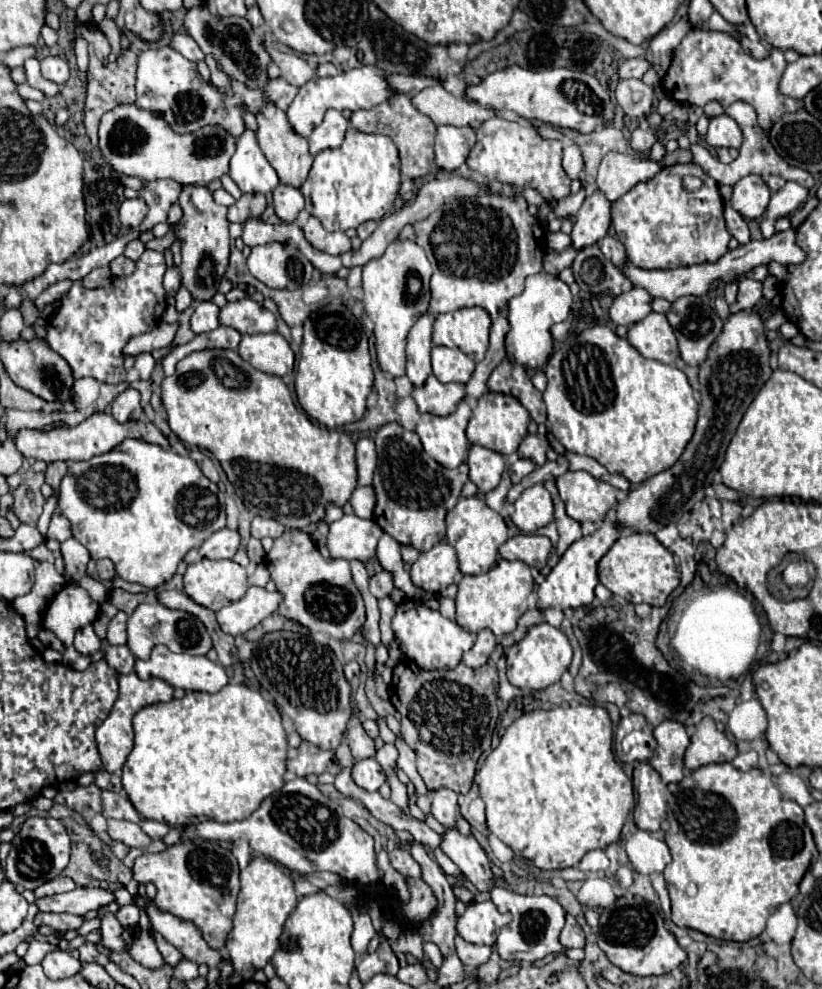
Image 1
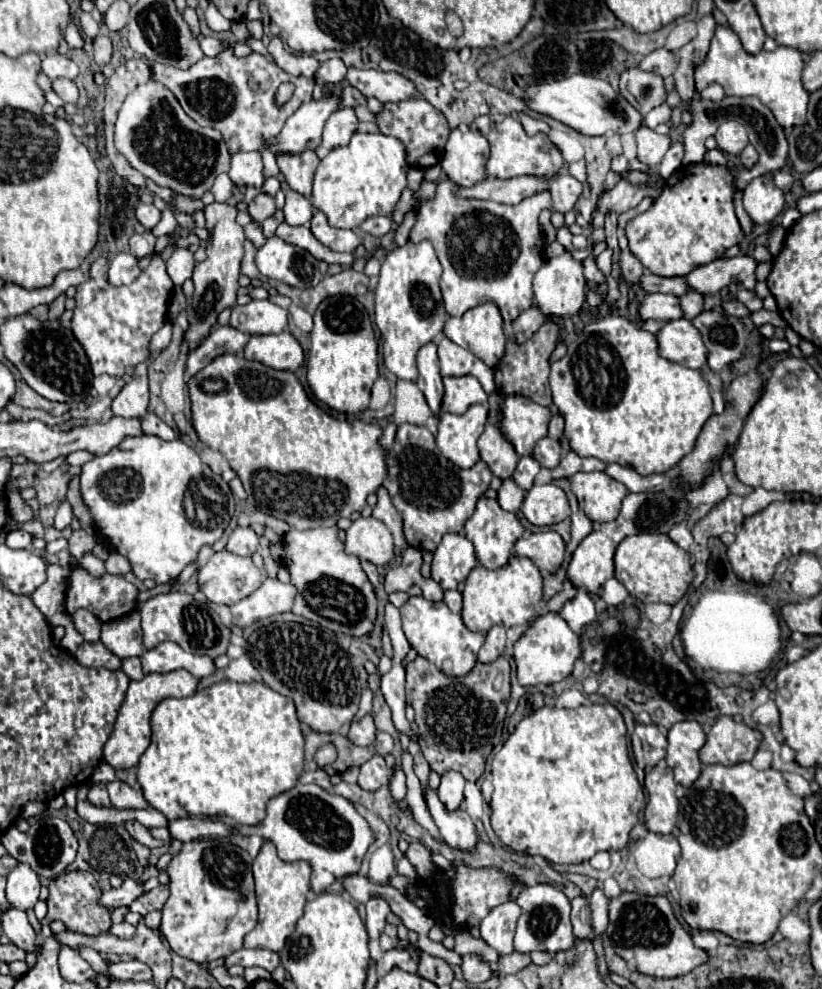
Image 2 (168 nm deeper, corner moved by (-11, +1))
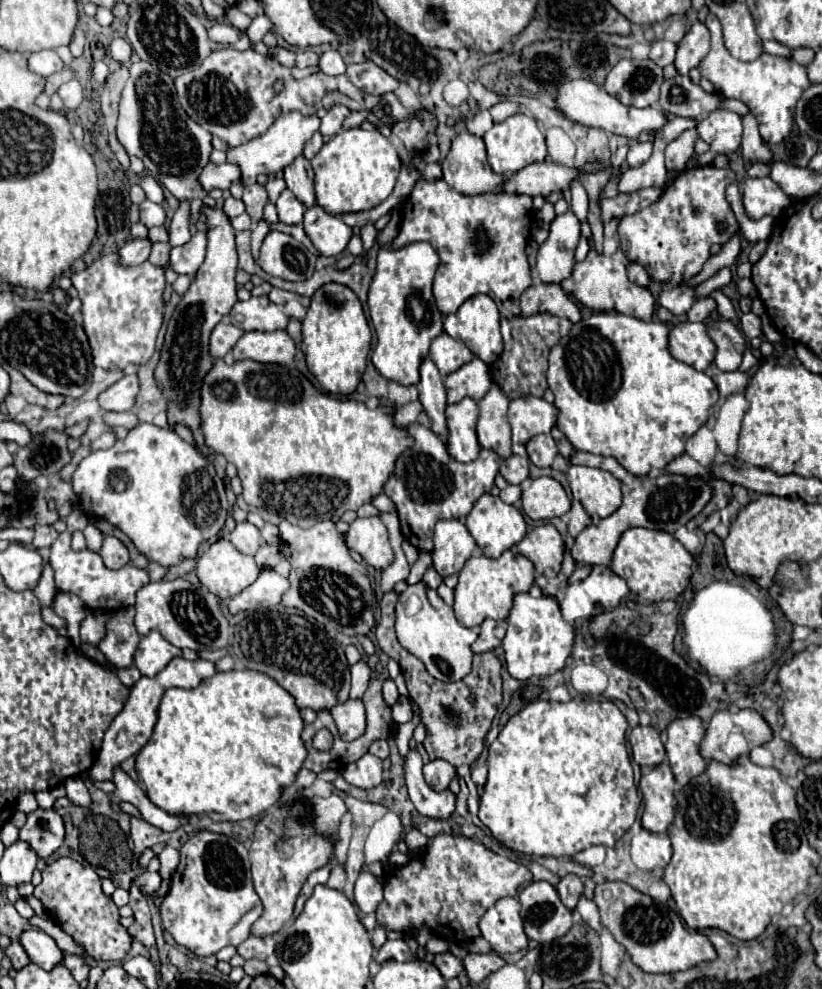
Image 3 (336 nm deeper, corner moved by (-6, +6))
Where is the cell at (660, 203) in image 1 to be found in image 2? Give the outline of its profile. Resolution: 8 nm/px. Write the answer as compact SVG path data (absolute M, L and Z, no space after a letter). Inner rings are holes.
M705 162L681 166L669 176L669 180L665 180L665 186L653 206L627 222L625 234L629 238L629 250L649 272L657 276L687 276L693 268L723 256L727 248L743 240L743 230L733 210L733 178L729 170L725 166L711 166Z

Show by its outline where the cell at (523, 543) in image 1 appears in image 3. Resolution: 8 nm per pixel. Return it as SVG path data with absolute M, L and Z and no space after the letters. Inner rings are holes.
M546 523L534 527L534 531L528 533L516 547L524 557L528 557L534 563L534 567L542 575L556 577L560 573L564 557L564 539L554 525Z

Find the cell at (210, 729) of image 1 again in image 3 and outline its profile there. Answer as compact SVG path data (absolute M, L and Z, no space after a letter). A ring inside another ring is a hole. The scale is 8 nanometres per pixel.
M244 669L216 673L194 689L168 689L162 697L158 723L150 741L136 755L136 771L146 785L148 799L172 815L222 813L226 821L240 821L262 815L278 803L284 787L292 785L306 759L300 737L304 721L294 697L272 677Z

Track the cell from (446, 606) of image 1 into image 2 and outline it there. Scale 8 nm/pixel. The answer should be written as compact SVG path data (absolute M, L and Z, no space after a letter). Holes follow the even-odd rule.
M447 590L447 592L445 592L445 596L443 596L443 602L449 606L449 610L451 610L451 612L455 612L455 614L459 614L459 612L461 612L463 598L461 598L461 594L459 594L457 590Z

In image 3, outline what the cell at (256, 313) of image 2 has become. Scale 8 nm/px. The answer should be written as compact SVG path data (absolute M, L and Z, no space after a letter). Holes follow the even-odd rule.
M266 295L238 301L230 311L230 323L242 331L272 331L286 329L290 317L284 313L284 305L272 303Z

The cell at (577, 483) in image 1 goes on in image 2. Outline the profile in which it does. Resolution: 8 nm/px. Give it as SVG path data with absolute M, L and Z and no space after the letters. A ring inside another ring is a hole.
M577 472L569 478L571 490L579 500L579 508L593 522L611 522L621 510L621 500L629 490L609 478L605 472Z

